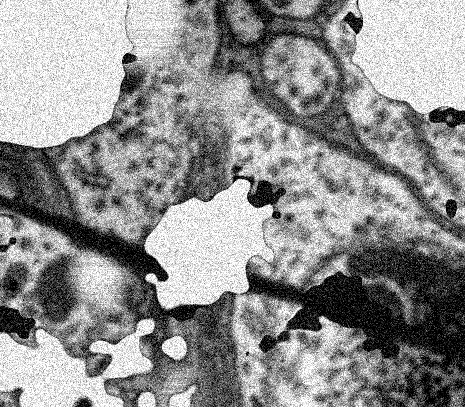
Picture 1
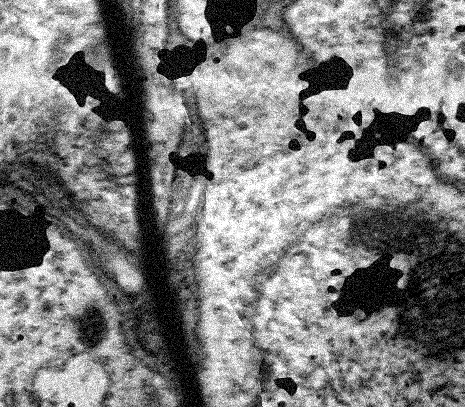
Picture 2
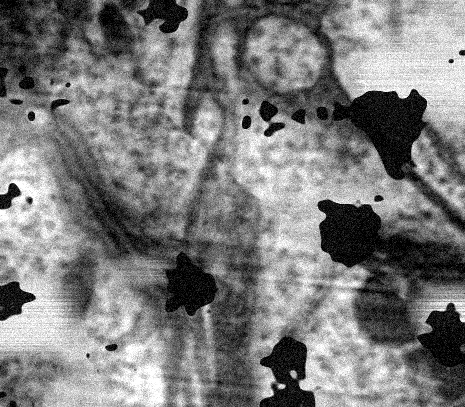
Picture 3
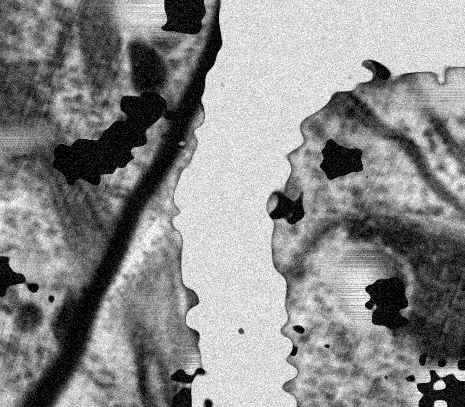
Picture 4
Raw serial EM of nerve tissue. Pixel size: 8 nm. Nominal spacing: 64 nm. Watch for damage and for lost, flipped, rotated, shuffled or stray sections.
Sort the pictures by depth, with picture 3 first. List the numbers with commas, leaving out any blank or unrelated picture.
3, 4, 1, 2

